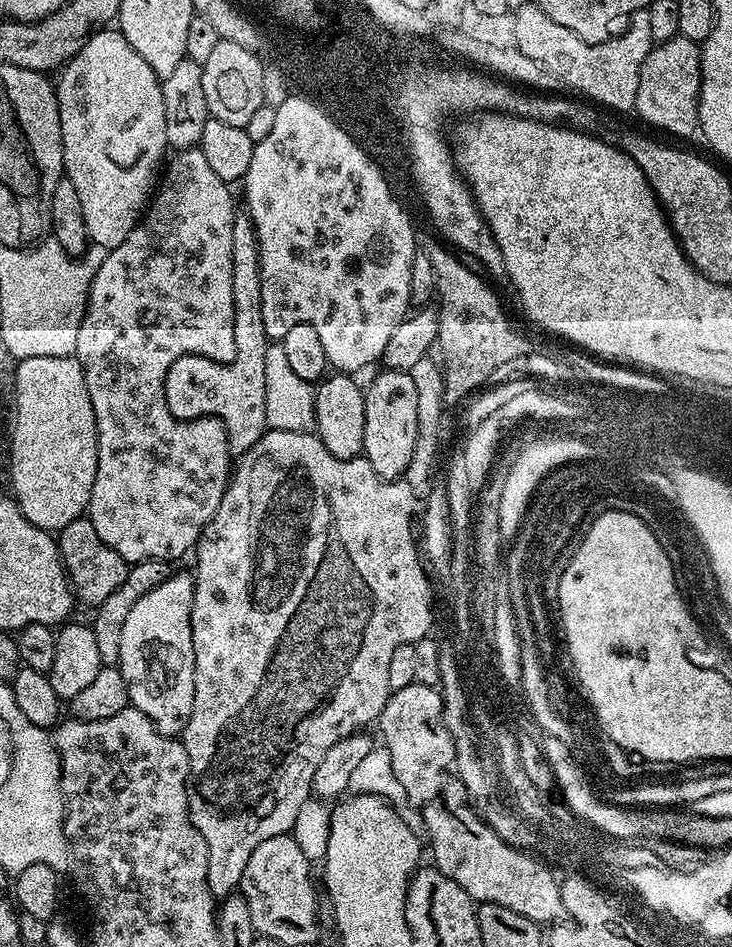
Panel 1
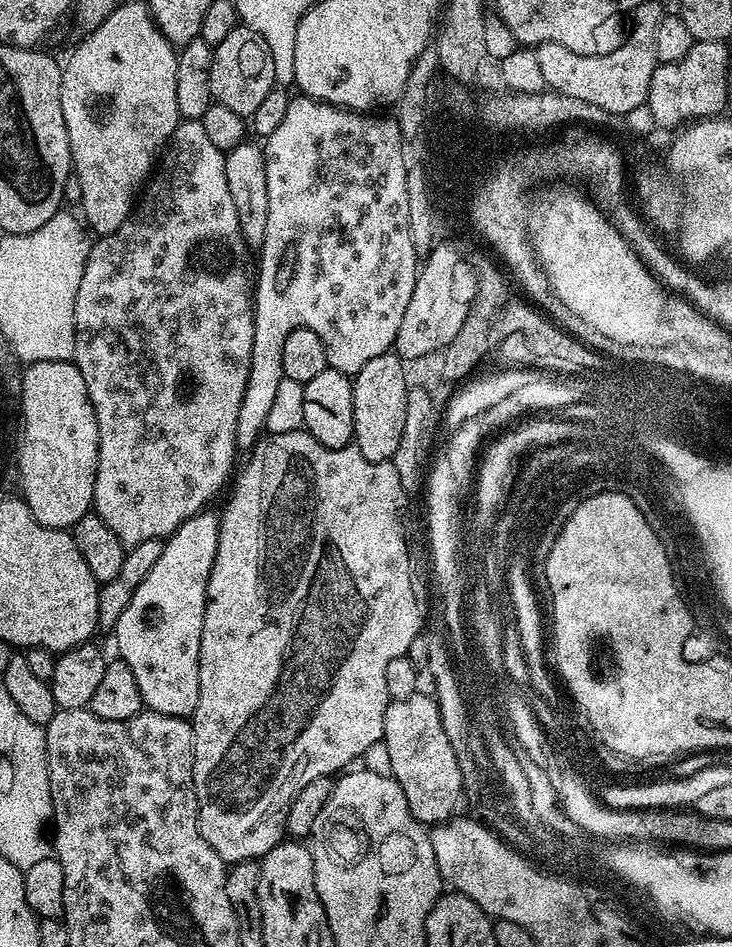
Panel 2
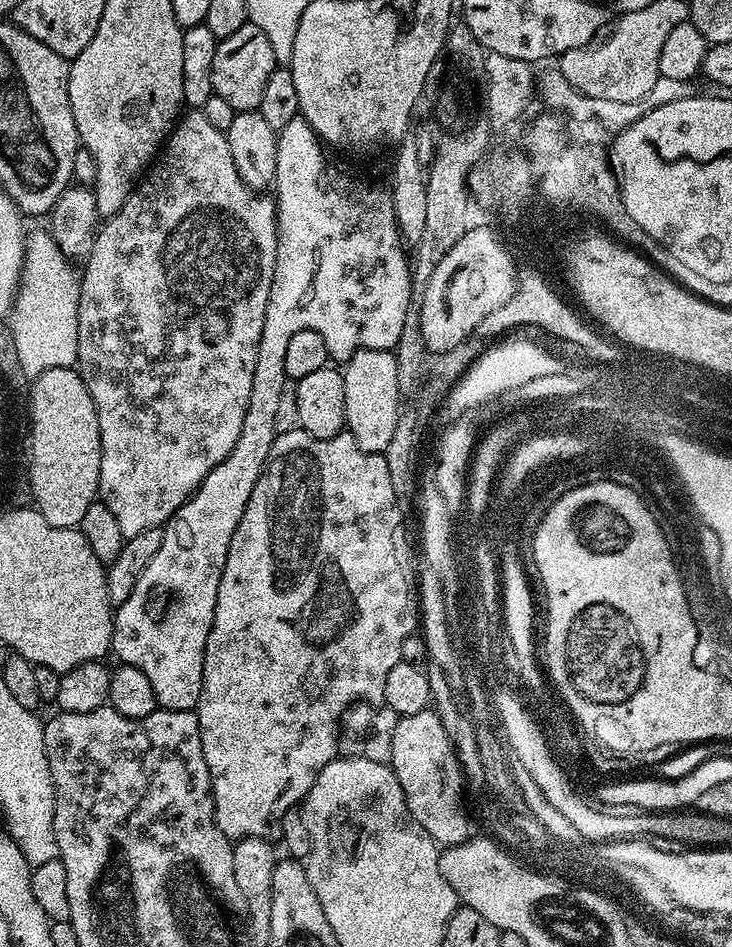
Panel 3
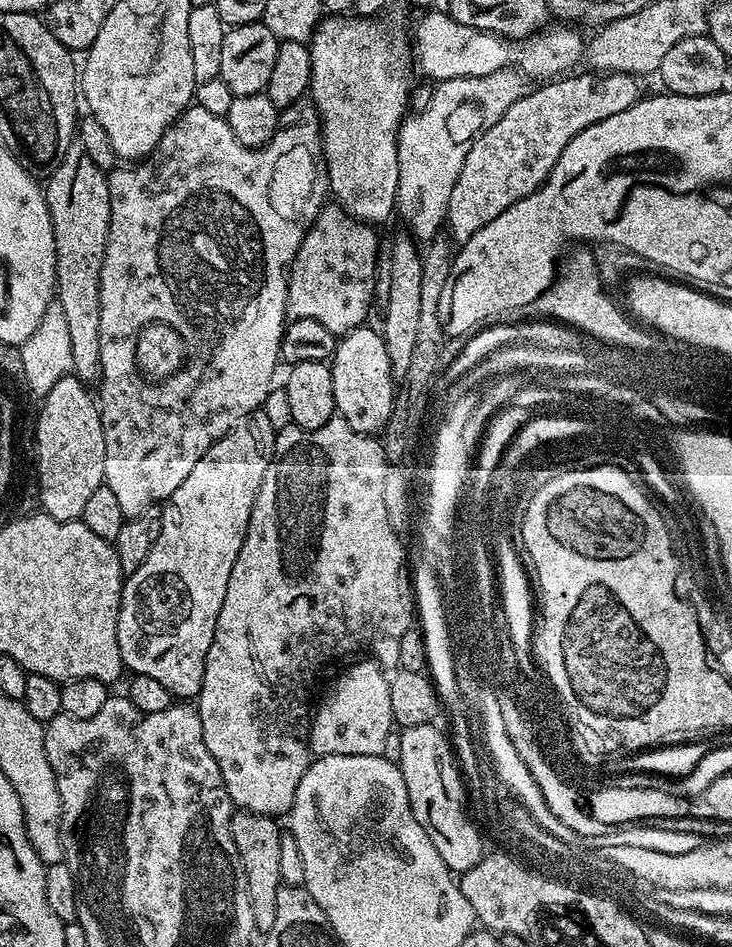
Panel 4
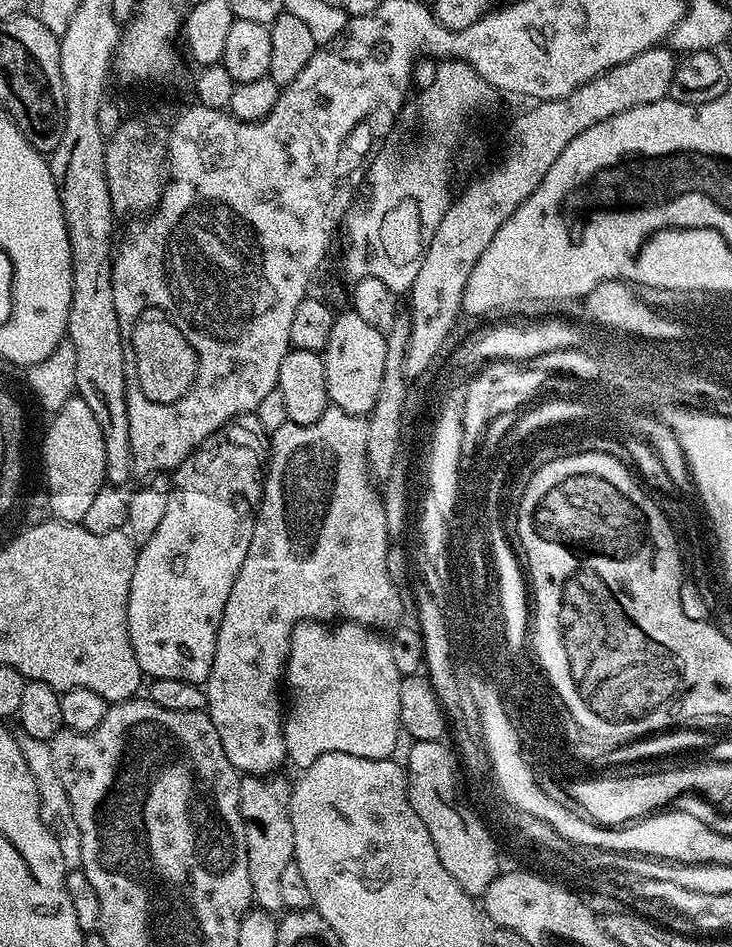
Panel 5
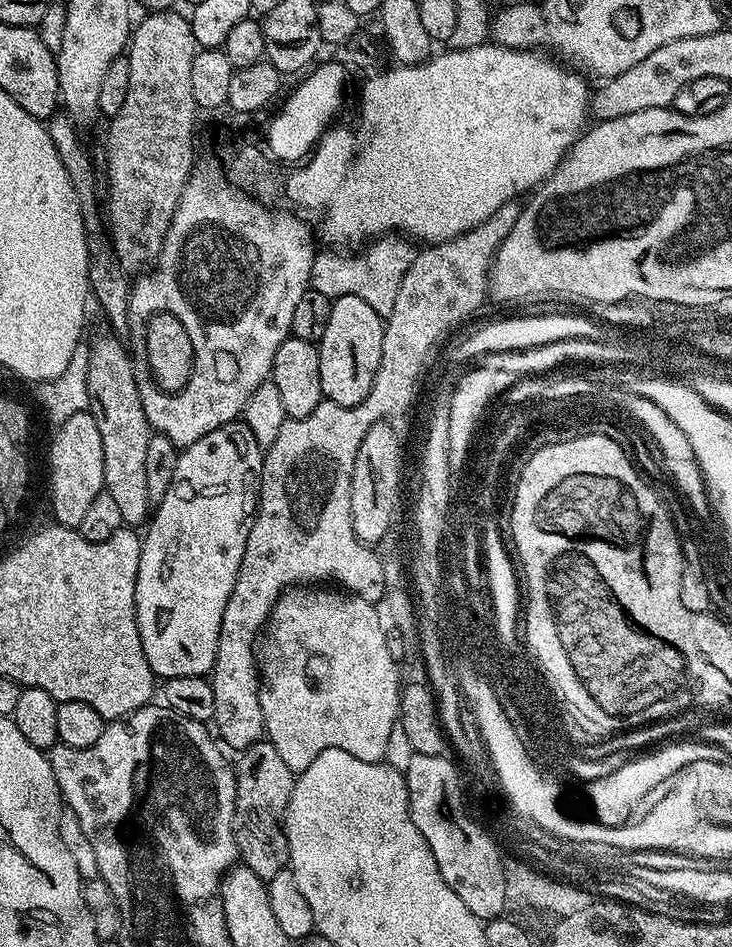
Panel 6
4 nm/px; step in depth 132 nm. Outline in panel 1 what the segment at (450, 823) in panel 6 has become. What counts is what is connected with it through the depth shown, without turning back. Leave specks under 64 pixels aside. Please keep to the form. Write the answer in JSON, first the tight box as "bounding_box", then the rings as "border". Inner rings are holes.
{"bounding_box":[378,684,455,806],"border":[[[411,684],[395,689],[382,710],[378,727],[382,746],[390,754],[394,778],[398,778],[405,801],[412,806],[423,806],[437,799],[444,785],[446,773],[455,761],[455,746],[443,721],[443,696],[439,687]]]}

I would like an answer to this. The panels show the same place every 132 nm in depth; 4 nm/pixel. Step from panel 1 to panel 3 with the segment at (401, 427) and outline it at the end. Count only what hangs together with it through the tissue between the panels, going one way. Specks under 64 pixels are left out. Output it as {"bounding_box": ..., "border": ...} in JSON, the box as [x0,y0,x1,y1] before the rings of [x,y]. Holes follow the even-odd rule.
{"bounding_box":[343,348,402,453],"border":[[[364,348],[355,352],[343,365],[344,389],[346,390],[347,431],[352,433],[354,442],[367,452],[383,453],[394,438],[394,426],[398,426],[402,397],[398,386],[398,366],[391,351]]]}

